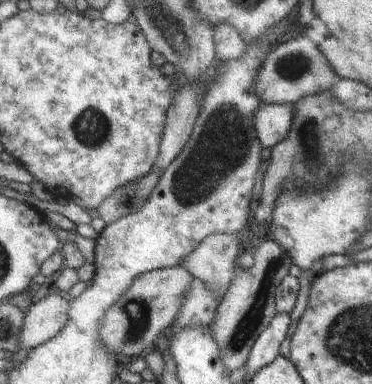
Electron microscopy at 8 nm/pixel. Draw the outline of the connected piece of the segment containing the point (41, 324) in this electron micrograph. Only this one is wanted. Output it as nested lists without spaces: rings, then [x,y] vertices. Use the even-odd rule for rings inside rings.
[[[50,294],[25,311],[20,333],[20,349],[33,350],[47,343],[65,327],[70,303],[65,297]]]

